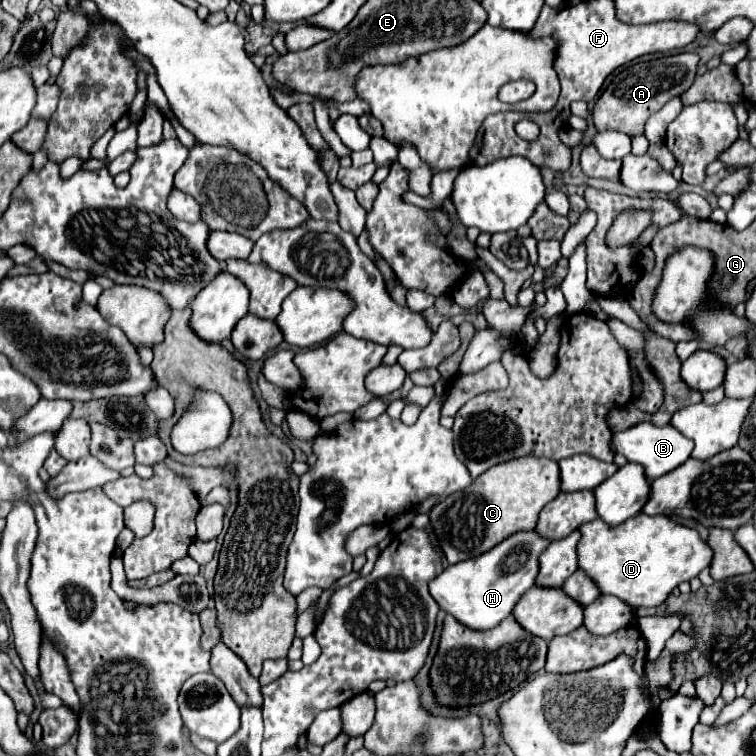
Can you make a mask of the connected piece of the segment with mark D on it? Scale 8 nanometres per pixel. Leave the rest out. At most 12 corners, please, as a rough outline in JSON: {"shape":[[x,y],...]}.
{"shape":[[667,515],[579,527],[579,567],[631,607],[711,565]]}

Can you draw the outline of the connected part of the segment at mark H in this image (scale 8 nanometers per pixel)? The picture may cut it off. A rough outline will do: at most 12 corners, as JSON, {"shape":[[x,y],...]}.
{"shape":[[513,533],[429,583],[477,631],[509,617],[551,541]]}

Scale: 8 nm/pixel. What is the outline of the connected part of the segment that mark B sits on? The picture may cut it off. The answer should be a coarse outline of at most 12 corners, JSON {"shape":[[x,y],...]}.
{"shape":[[643,421],[615,433],[613,447],[647,479],[677,469],[693,441],[671,423]]}

